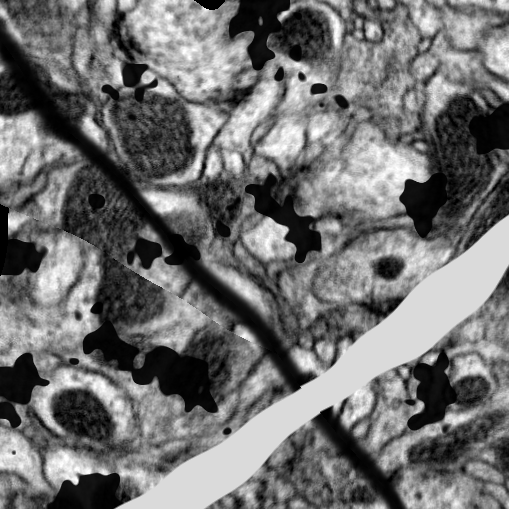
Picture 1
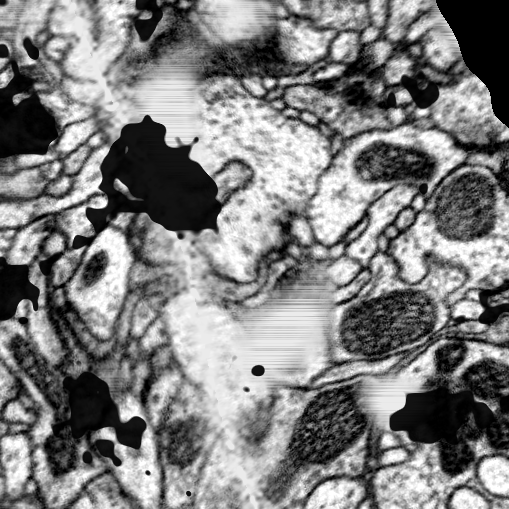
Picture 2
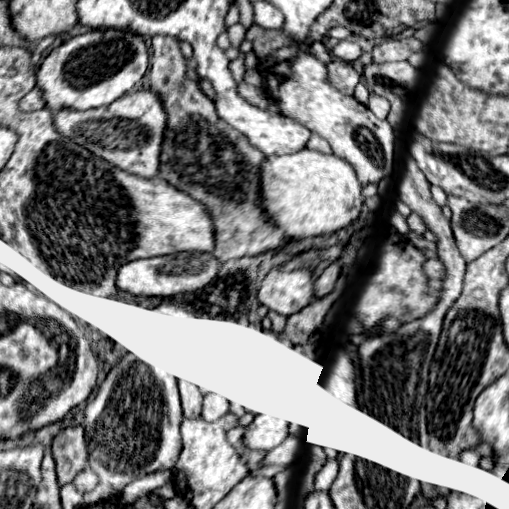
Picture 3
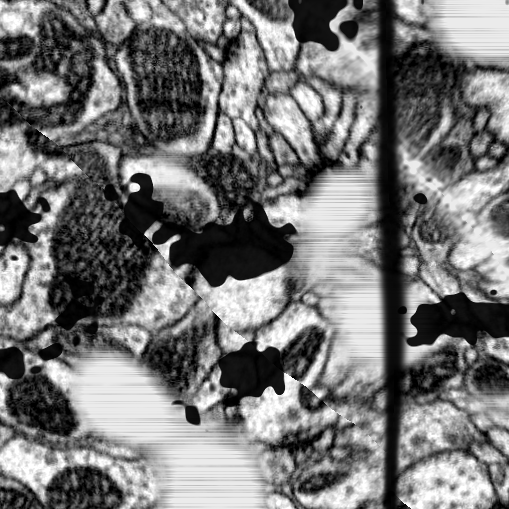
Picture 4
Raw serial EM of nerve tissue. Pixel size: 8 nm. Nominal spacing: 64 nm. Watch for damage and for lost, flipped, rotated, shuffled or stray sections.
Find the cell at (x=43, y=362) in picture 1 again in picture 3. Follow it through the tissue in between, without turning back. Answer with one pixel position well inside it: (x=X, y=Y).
(x=31, y=101)

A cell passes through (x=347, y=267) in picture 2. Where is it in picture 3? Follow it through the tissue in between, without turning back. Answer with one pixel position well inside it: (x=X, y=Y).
(x=218, y=402)

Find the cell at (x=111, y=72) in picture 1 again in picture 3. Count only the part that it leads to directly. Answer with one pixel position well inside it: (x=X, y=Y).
(x=84, y=483)

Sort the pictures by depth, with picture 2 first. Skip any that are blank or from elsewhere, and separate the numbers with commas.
2, 1, 4, 3

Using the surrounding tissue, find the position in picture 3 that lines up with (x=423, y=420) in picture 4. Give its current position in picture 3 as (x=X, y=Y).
(x=471, y=130)

